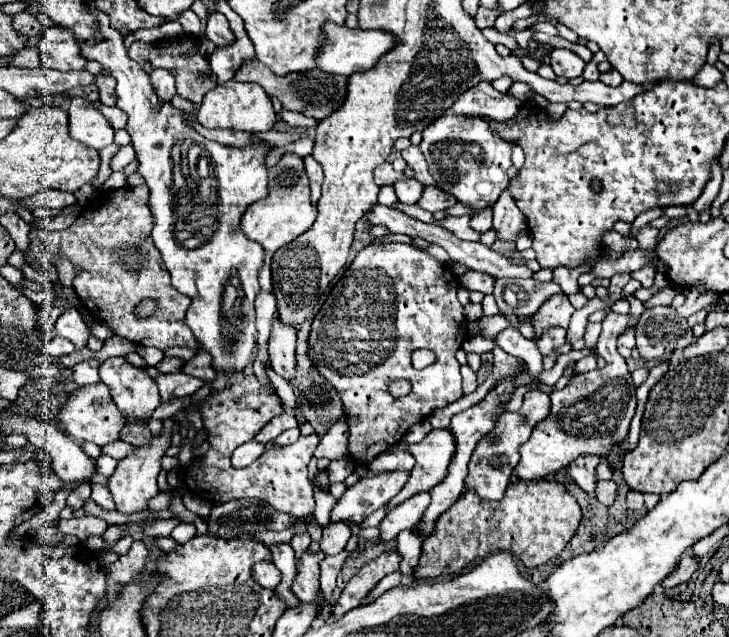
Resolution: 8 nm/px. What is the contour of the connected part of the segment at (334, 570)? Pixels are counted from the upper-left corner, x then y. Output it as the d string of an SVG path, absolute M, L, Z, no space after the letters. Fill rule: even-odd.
M351 536L349 544L347 544L347 550L343 550L343 552L337 554L337 556L327 556L327 558L321 562L321 588L323 588L323 592L325 592L325 598L331 596L333 588L335 588L335 582L337 582L337 574L339 574L339 570L341 570L341 566L343 566L343 560L347 558L349 550L355 548L355 546L357 546L357 536Z

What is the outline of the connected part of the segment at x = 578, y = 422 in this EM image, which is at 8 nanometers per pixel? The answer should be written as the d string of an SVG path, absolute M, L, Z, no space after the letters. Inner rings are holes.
M607 310L607 318L603 320L603 332L597 344L597 354L605 358L607 366L603 370L593 370L591 374L575 374L563 390L555 390L551 394L551 414L547 416L547 420L535 426L535 432L519 450L521 462L515 468L517 478L545 478L585 454L607 458L611 454L611 446L617 446L627 438L629 424L637 408L637 396L625 358L617 352L615 346L617 336L623 332L627 322L627 316Z

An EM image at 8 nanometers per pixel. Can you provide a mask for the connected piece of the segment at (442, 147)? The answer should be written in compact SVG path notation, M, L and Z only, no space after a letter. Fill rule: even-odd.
M441 116L423 130L421 152L429 164L429 174L435 186L451 194L459 204L465 204L473 214L495 204L495 198L509 184L511 144L497 138L483 118Z

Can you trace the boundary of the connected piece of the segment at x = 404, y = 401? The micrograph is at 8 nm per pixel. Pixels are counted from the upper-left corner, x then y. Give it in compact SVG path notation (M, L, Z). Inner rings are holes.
M373 242L363 248L345 274L335 282L327 302L313 320L309 336L309 356L335 390L339 392L345 412L349 414L349 456L359 464L369 464L389 446L399 442L407 430L427 418L433 410L443 408L463 396L461 374L455 352L461 348L467 336L467 322L463 316L463 306L457 300L459 280L451 268L441 264L429 252L411 244L383 244ZM389 312L395 312L395 322L389 324ZM417 348L427 348L437 354L437 362L425 370L415 370L411 364L411 354ZM391 374L401 374L401 378L411 382L411 392L403 398L389 394L387 386Z

